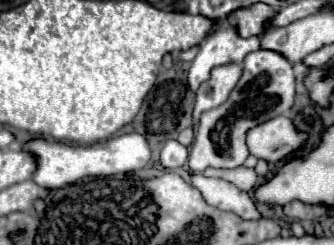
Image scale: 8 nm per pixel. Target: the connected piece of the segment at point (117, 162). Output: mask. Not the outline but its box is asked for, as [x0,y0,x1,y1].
[24,133,152,189]

